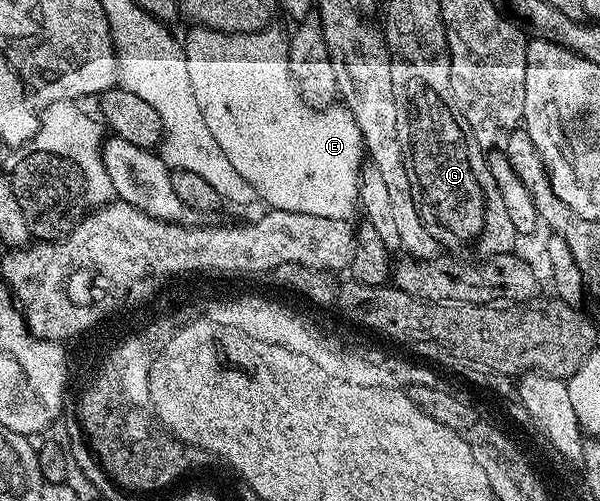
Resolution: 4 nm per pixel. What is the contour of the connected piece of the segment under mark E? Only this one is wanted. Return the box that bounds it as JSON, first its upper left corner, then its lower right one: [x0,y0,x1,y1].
[182,27,366,221]

